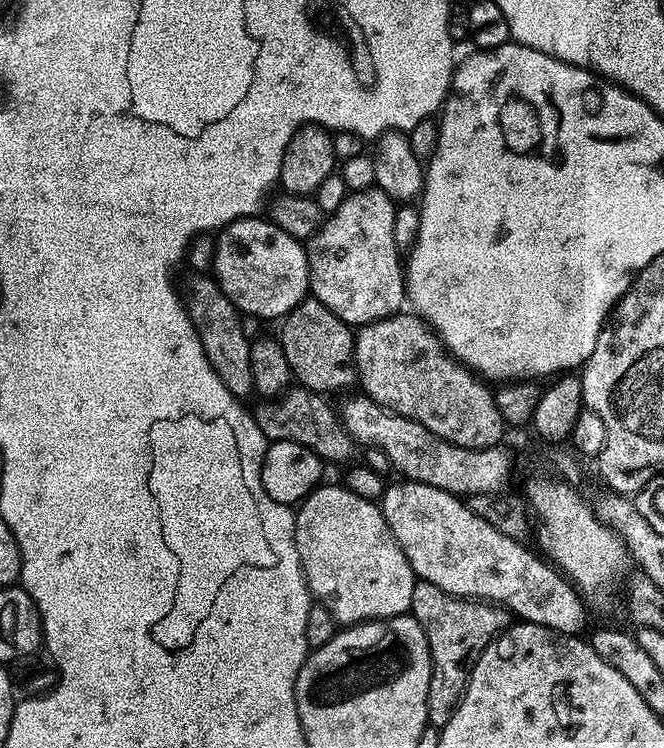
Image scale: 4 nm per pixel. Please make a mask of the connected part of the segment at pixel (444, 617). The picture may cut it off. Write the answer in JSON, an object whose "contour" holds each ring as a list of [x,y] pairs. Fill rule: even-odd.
{"contour":[[[417,579],[414,586],[410,612],[422,626],[426,642],[430,646],[432,673],[426,706],[429,725],[439,730],[456,713],[460,699],[464,697],[464,689],[468,687],[468,677],[472,674],[476,659],[483,654],[491,640],[509,627],[510,613],[507,608],[491,602],[451,596],[438,590],[438,586],[421,579]]]}

